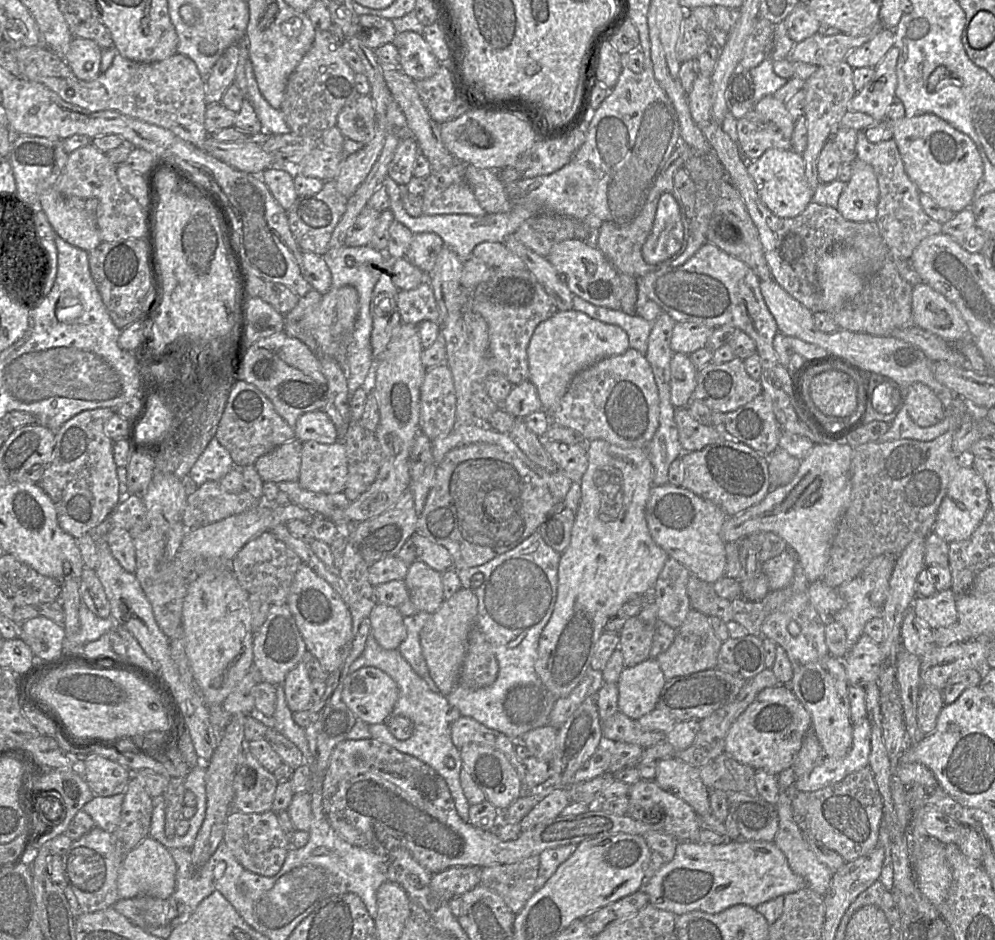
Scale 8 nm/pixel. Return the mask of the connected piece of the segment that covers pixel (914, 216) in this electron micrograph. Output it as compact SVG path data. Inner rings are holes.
M857 132L857 158L872 166L878 182L879 199L875 222L880 234L891 252L892 260L900 276L912 286L922 283L911 265L911 255L918 244L926 237L940 234L942 224L930 218L923 210L917 186L908 177L896 142L892 139L870 142L864 132Z

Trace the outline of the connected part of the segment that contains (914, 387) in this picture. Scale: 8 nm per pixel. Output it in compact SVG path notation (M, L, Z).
M913 383L905 389L904 407L920 427L935 425L946 415L946 408L941 400L922 383Z

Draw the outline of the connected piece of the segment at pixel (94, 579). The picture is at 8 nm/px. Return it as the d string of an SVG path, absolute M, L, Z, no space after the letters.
M84 567L80 577L82 604L100 618L110 617L110 604L95 570Z

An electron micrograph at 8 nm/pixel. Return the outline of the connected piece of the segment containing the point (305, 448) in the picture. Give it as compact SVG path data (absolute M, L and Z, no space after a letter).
M302 442L298 479L302 488L323 494L342 493L348 472L348 460L342 442Z

